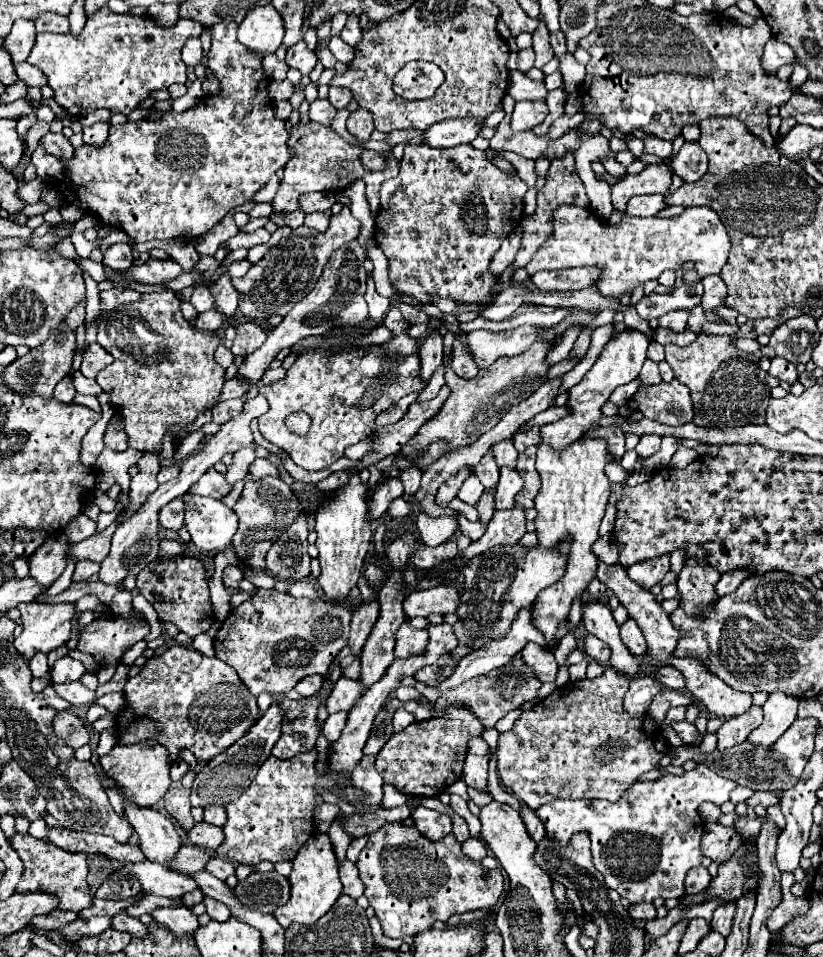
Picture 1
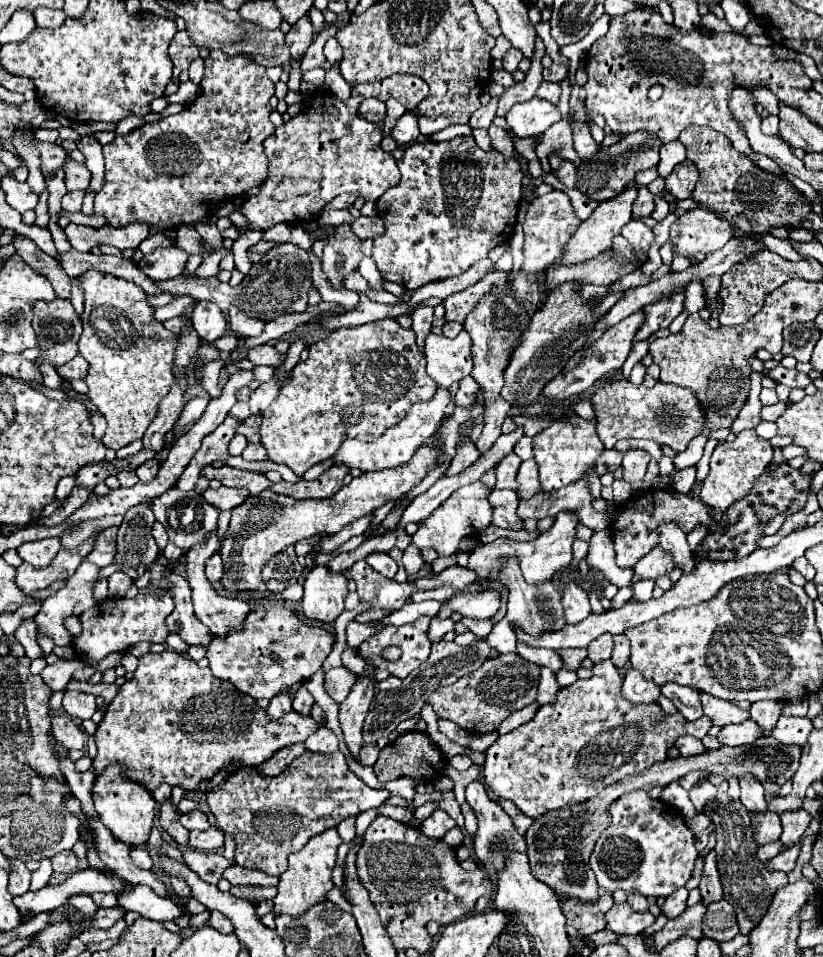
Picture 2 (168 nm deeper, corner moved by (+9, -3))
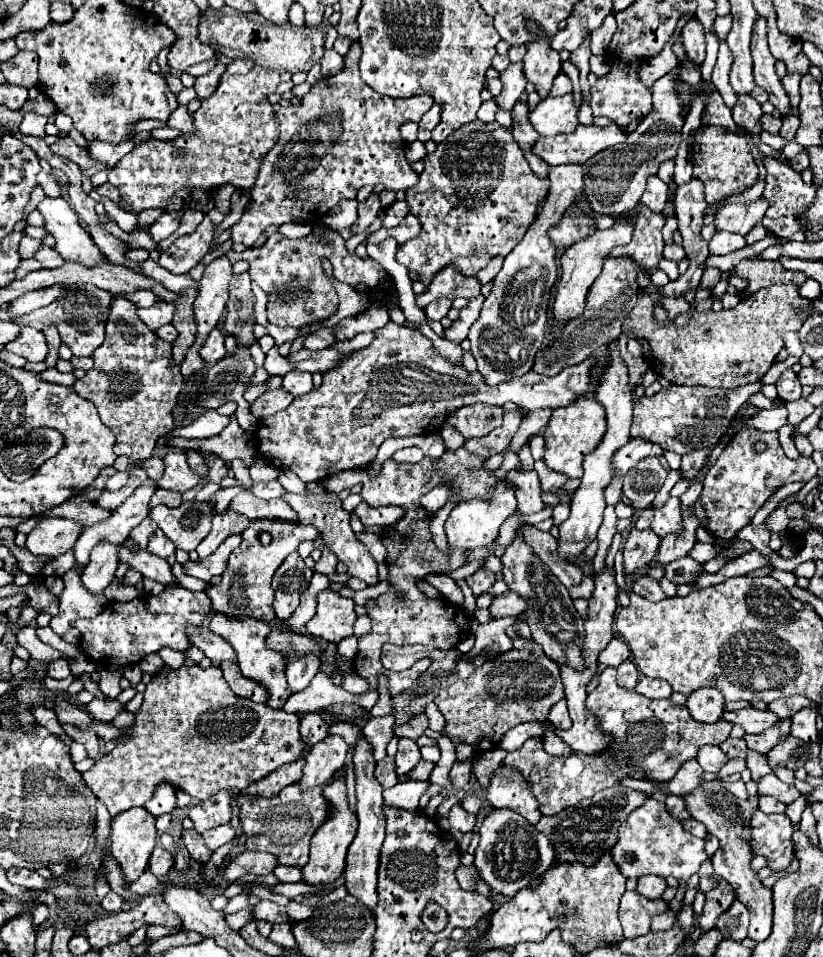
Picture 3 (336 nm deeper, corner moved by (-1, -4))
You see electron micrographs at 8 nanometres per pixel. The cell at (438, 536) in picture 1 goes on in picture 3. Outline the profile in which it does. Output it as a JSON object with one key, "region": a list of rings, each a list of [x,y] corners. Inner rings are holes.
{"region":[[[496,482],[492,492],[488,492],[488,498],[480,500],[468,500],[468,502],[460,502],[454,506],[454,510],[450,512],[448,520],[446,520],[446,536],[448,536],[448,544],[454,548],[476,548],[476,546],[490,546],[490,550],[494,552],[494,556],[502,556],[504,548],[496,546],[496,536],[498,536],[498,528],[500,524],[516,512],[516,496],[514,490],[508,488],[508,484],[504,482]]]}

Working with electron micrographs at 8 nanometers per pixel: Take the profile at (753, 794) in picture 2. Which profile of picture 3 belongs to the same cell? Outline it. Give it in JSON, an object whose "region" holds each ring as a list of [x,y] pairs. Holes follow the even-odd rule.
{"region":[[[748,750],[748,758],[746,758],[746,764],[748,764],[748,770],[752,772],[752,780],[758,784],[760,778],[768,772],[772,772],[772,768],[766,764],[766,756],[764,754],[758,754],[754,750]]]}

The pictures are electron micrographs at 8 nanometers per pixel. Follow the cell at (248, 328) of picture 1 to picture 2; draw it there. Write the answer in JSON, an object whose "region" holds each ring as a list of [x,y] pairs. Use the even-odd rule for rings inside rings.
{"region":[[[258,345],[258,347],[252,347],[252,349],[248,351],[248,359],[250,359],[254,365],[280,367],[282,361],[286,359],[286,355],[278,353],[272,345]]]}

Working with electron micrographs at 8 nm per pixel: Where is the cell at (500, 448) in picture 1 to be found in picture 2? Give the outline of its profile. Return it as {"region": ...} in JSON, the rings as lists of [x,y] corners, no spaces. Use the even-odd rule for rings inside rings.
{"region":[[[516,453],[506,455],[498,465],[496,465],[496,489],[512,489],[518,491],[516,483],[516,473],[520,467],[520,459]]]}

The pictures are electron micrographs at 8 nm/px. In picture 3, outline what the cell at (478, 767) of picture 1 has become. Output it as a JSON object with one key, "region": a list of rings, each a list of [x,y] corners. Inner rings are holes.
{"region":[[[492,808],[486,814],[486,818],[482,820],[482,826],[480,826],[480,844],[474,852],[474,858],[476,858],[476,868],[480,870],[480,878],[492,888],[492,892],[512,898],[516,892],[520,892],[522,888],[528,886],[532,876],[540,876],[542,872],[546,872],[550,868],[550,864],[554,862],[552,844],[544,834],[542,834],[542,840],[536,840],[536,838],[538,838],[536,828],[532,824],[528,824],[520,814],[516,814],[508,808]]]}

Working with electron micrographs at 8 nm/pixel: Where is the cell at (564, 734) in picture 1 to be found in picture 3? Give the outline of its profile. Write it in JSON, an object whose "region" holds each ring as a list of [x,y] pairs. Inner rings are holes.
{"region":[[[606,668],[600,674],[600,684],[586,698],[586,708],[598,718],[598,728],[604,734],[612,736],[612,742],[606,750],[592,756],[576,752],[572,752],[570,756],[550,756],[540,744],[540,738],[534,736],[502,760],[502,768],[508,766],[524,776],[544,816],[554,816],[568,806],[576,806],[580,800],[594,796],[594,792],[598,790],[618,786],[622,780],[628,780],[630,774],[642,774],[644,778],[658,782],[670,780],[678,772],[682,762],[696,758],[700,746],[718,746],[728,738],[732,730],[732,724],[728,724],[726,720],[700,724],[690,716],[686,706],[676,706],[670,700],[648,700],[646,696],[640,696],[634,690],[620,688],[616,684],[614,668]],[[630,698],[640,710],[636,714],[640,724],[636,726],[626,726],[626,714],[632,716],[632,712],[626,710],[626,700]]]}

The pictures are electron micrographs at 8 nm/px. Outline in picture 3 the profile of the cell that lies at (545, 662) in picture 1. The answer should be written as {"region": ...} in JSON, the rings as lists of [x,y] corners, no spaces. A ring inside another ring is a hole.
{"region":[[[560,700],[558,704],[552,706],[552,710],[550,710],[550,714],[548,714],[548,720],[550,720],[556,728],[562,728],[562,730],[566,730],[566,728],[572,726],[572,720],[570,720],[570,716],[568,716],[566,700]]]}

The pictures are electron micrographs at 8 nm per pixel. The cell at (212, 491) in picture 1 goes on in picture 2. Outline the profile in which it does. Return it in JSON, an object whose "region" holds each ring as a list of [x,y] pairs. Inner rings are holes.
{"region":[[[220,487],[220,489],[206,489],[204,493],[202,493],[202,497],[208,501],[208,503],[212,503],[216,509],[220,509],[220,511],[232,511],[234,507],[238,507],[238,505],[242,505],[248,497],[250,497],[250,493],[246,491],[246,489],[230,489],[230,487]]]}

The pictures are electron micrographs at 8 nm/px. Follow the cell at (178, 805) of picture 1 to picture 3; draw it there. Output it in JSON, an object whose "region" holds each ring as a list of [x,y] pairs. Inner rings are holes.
{"region":[[[182,830],[182,842],[194,860],[198,860],[198,862],[210,860],[212,852],[206,848],[202,836],[196,830]]]}

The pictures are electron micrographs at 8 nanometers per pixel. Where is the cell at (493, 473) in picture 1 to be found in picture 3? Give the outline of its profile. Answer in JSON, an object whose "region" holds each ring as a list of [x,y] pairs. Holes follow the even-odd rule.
{"region":[[[566,164],[566,166],[552,166],[548,170],[550,174],[550,192],[548,192],[548,200],[538,216],[538,220],[532,224],[532,228],[528,228],[526,236],[516,244],[516,248],[504,258],[504,266],[498,272],[498,276],[494,278],[494,288],[490,292],[490,296],[484,300],[480,318],[472,324],[468,340],[470,340],[470,352],[474,354],[476,362],[478,362],[478,372],[484,376],[484,382],[488,386],[500,384],[500,382],[508,382],[514,380],[516,376],[524,376],[524,372],[528,372],[532,368],[534,362],[534,354],[536,350],[542,346],[544,340],[544,332],[546,332],[546,324],[548,324],[548,304],[550,304],[550,290],[556,282],[556,248],[552,246],[552,242],[546,236],[546,230],[550,226],[554,226],[558,222],[558,218],[564,214],[564,210],[576,200],[576,196],[582,192],[582,178],[584,178],[584,170],[580,164]]]}

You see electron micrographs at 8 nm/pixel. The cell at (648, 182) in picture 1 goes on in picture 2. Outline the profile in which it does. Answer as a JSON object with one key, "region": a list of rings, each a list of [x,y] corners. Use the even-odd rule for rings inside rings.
{"region":[[[630,185],[626,191],[622,191],[622,195],[618,195],[618,199],[610,199],[606,203],[600,203],[598,209],[592,213],[590,219],[586,219],[578,231],[570,237],[566,249],[564,249],[564,259],[562,263],[580,263],[580,261],[588,261],[588,259],[594,259],[598,257],[600,253],[604,253],[606,249],[612,247],[612,239],[616,235],[620,235],[620,229],[632,219],[632,213],[630,213],[630,207],[632,207],[632,201],[636,199],[636,187]]]}

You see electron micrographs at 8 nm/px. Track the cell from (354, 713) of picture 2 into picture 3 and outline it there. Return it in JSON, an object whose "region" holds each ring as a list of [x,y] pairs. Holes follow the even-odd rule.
{"region":[[[364,736],[356,742],[354,752],[352,752],[352,760],[354,760],[354,774],[356,774],[356,814],[358,814],[358,834],[354,838],[354,842],[348,848],[348,856],[346,856],[346,890],[348,894],[352,894],[354,898],[358,898],[370,912],[376,908],[378,904],[378,892],[376,892],[376,870],[378,870],[378,856],[380,856],[380,846],[384,842],[384,812],[382,812],[382,786],[374,776],[374,756],[372,756],[372,744],[368,744],[368,740],[364,740]]]}

